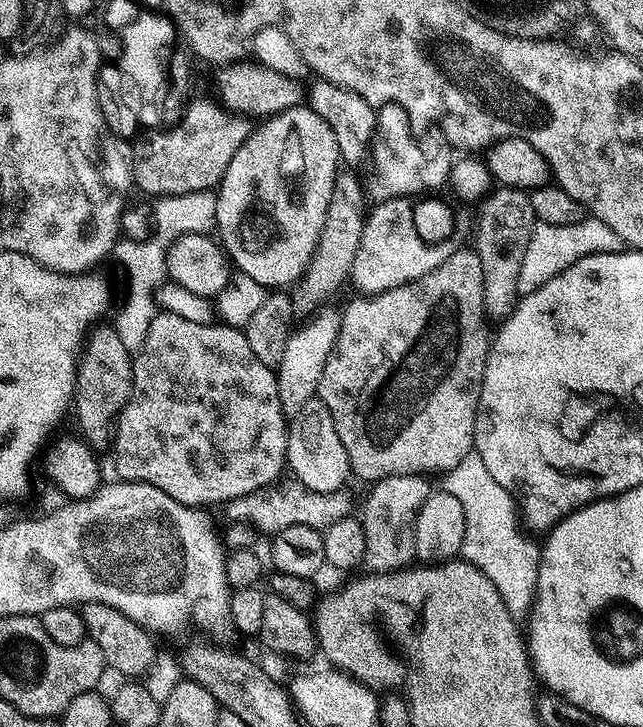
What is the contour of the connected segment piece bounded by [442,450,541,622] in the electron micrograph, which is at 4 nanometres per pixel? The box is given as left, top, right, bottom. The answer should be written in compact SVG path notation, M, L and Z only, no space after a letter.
M475 450L466 454L458 466L443 473L442 480L443 491L454 494L466 514L466 534L462 538L460 556L494 582L494 590L502 594L502 602L506 602L506 610L510 610L515 620L527 621L536 602L541 545L527 536L529 533L522 523L516 500L494 482L490 470L486 470L486 462L482 462Z

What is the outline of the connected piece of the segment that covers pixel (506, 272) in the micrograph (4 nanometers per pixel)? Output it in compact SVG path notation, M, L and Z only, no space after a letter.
M497 187L495 190L489 192L483 200L479 201L478 208L480 208L480 213L477 211L474 216L474 250L478 254L478 262L482 262L482 298L484 299L484 308L488 312L489 317L496 318L497 316L497 318L503 318L509 316L513 308L516 307L518 299L518 270L522 270L522 258L526 255L526 246L530 246L530 234L536 229L538 221L534 214L532 197L523 188Z

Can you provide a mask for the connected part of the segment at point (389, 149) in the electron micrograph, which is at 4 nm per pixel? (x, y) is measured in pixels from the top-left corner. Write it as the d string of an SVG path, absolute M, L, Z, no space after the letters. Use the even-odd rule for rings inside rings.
M397 104L379 105L376 113L376 135L371 143L370 158L376 162L376 168L380 171L380 180L384 183L385 193L392 196L415 196L440 190L448 184L450 160L440 156L435 160L424 153L422 145L416 141L412 133L413 121L408 111Z

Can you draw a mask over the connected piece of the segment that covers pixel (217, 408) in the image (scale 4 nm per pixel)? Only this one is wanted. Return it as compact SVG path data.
M157 311L150 322L149 333L146 334L143 346L135 353L132 362L132 393L114 425L117 477L120 480L154 486L162 490L162 494L170 494L174 502L182 502L188 508L204 510L209 507L207 504L223 506L234 498L242 498L259 488L275 485L283 477L280 475L286 472L288 462L288 425L282 402L278 398L275 371L258 362L258 354L250 350L250 342L244 337L241 329L230 328L223 322L199 324L186 318L178 318L178 314Z

